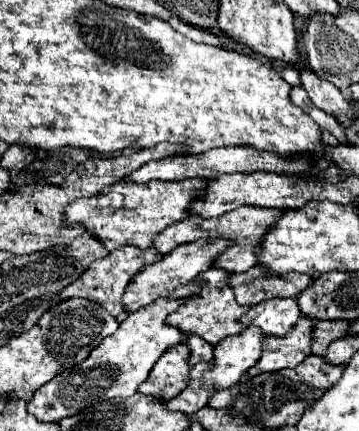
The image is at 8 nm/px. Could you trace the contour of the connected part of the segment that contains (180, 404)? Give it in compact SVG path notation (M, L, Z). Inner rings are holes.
M200 363L190 369L190 379L188 379L188 385L184 387L184 391L178 397L166 401L168 411L182 411L186 415L192 415L198 409L206 407L206 401L210 395L208 395L208 391L200 391L200 375L202 375L204 367L208 367L208 363Z

